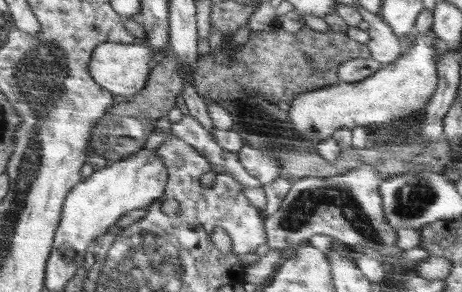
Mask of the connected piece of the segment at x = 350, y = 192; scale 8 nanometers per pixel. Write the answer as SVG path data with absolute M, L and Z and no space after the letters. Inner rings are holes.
M362 165L358 168L349 170L348 172L345 172L344 174L339 174L336 176L329 176L329 177L313 177L313 176L307 176L301 179L295 179L294 183L291 184L290 190L288 191L288 194L282 199L282 202L280 203L280 206L278 207L278 210L274 212L274 214L271 214L265 218L268 220L268 246L270 246L271 250L282 250L282 252L285 253L285 255L289 254L290 246L298 246L305 244L308 242L309 238L311 236L314 236L314 234L326 234L326 236L331 236L334 240L340 241L344 243L346 246L352 246L354 248L358 248L359 246L362 246L363 249L372 248L372 250L376 250L376 252L379 252L380 258L384 263L384 256L399 256L403 251L398 249L396 246L396 238L397 238L397 230L392 228L390 224L387 223L386 219L386 213L383 211L383 201L382 201L382 193L379 191L379 187L381 186L381 183L383 182L383 179L379 175L379 172L375 169L375 166L372 165Z

